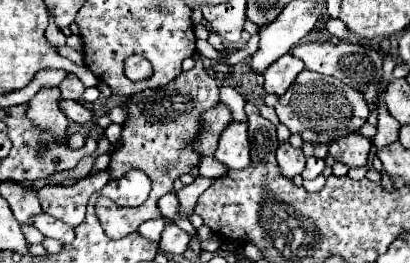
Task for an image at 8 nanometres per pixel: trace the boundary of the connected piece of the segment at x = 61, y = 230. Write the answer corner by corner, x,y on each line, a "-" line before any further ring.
36,214
32,218
32,224
48,238
60,240
62,244
68,244
74,240
74,230
70,226
66,226
62,220
56,220
50,214

